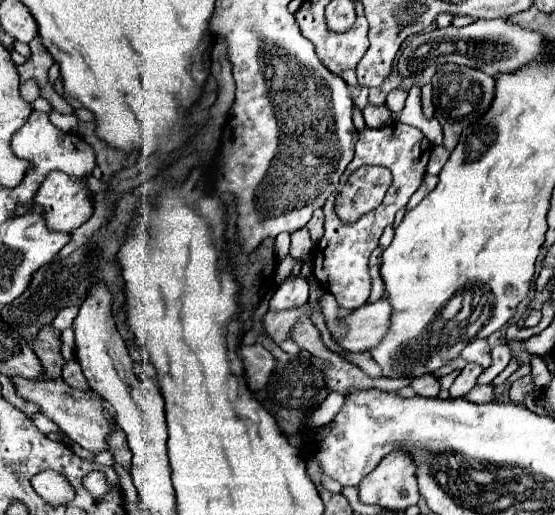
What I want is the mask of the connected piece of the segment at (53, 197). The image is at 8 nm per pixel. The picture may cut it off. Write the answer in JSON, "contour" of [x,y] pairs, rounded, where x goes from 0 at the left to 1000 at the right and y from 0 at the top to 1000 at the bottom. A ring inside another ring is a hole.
{"contour":[[[108,330],[90,334],[83,342],[83,350],[76,353],[76,361],[65,373],[65,396],[79,404],[79,427],[83,439],[90,447],[101,450],[133,450],[137,443],[144,443],[169,412],[169,381],[159,369],[151,346],[137,346],[137,342],[123,342]]]}

